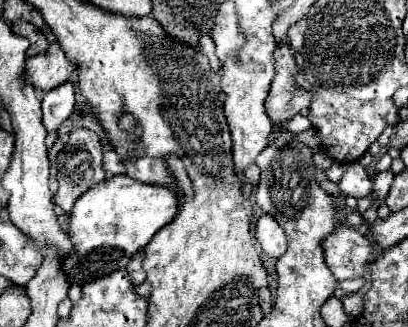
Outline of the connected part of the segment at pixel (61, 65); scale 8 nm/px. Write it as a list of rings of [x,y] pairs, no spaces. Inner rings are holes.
[[[53,42],[45,52],[27,58],[25,80],[31,82],[39,92],[47,92],[69,80],[75,70],[75,64],[67,60],[59,42]]]

